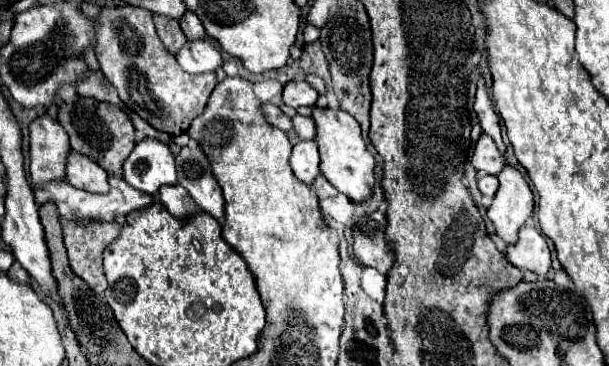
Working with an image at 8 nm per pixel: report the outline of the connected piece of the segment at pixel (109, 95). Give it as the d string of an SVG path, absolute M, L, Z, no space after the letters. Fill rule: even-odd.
M89 71L89 77L79 81L75 87L77 87L79 95L91 97L91 99L97 99L97 101L107 101L107 103L111 103L111 105L115 105L115 107L119 107L121 111L127 113L127 105L123 105L123 101L115 93L115 87L101 73Z

